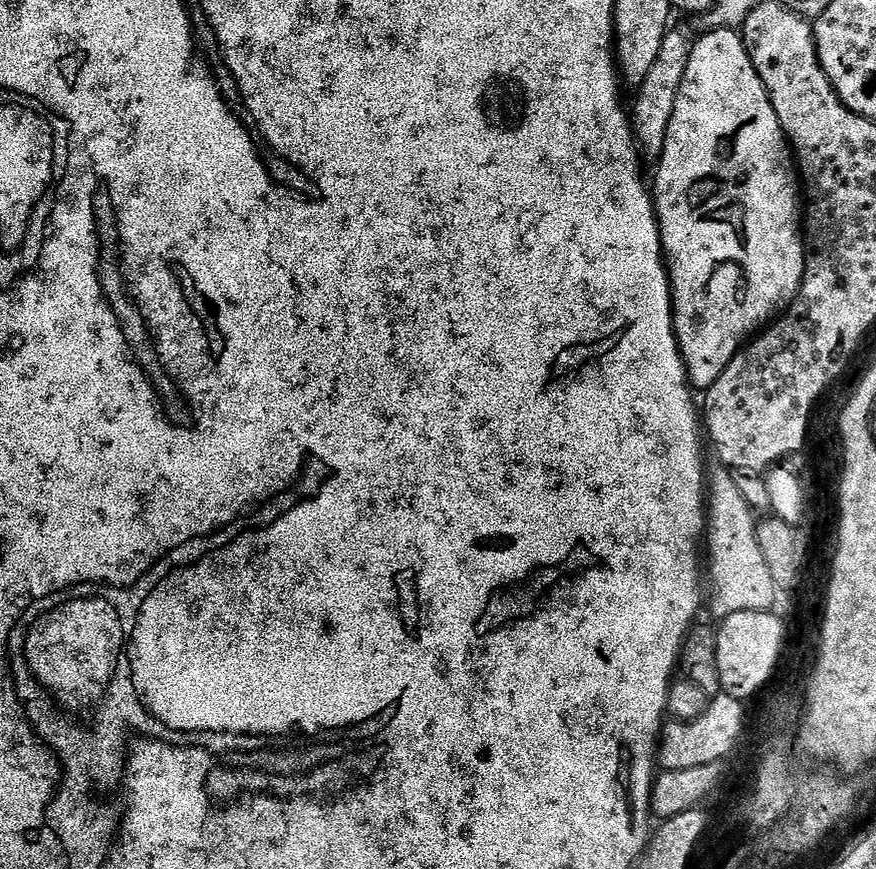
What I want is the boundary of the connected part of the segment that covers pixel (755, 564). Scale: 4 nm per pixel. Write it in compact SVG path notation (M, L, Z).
M732 476L711 477L706 488L706 572L712 575L712 612L716 618L723 618L735 612L767 612L778 600L774 578L762 559L762 549L758 546L756 533L757 517L752 517L753 505L746 502L742 490L734 486Z

